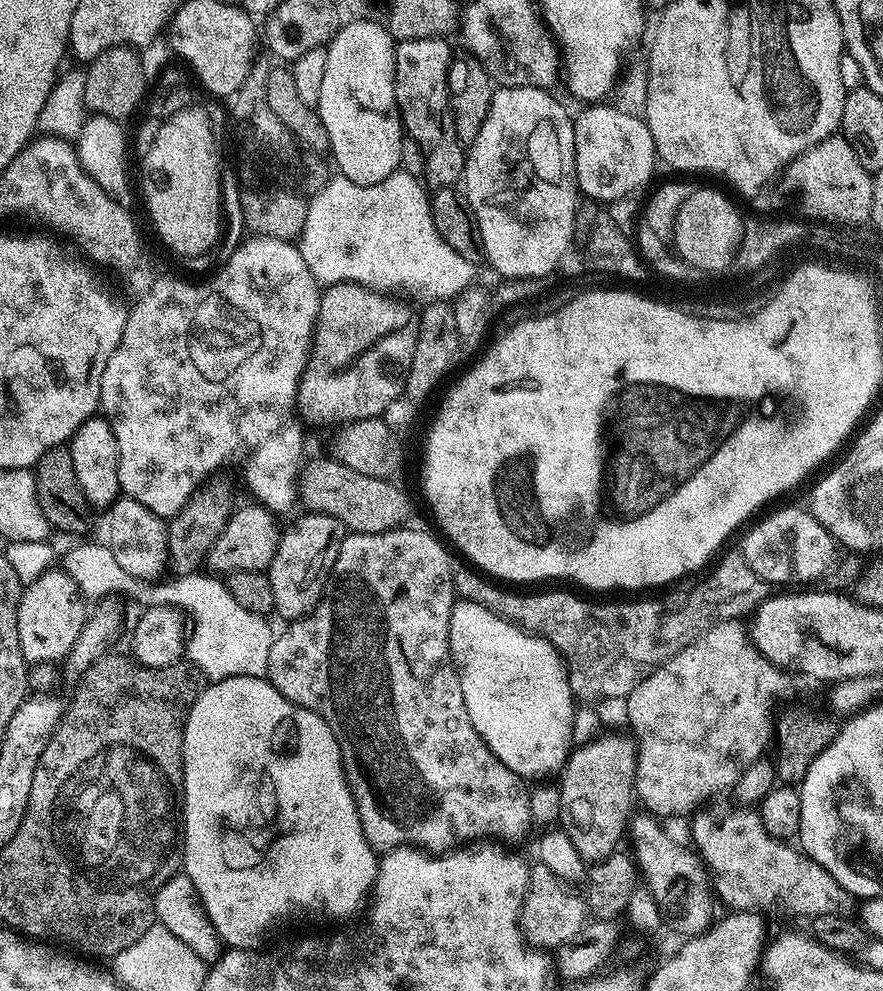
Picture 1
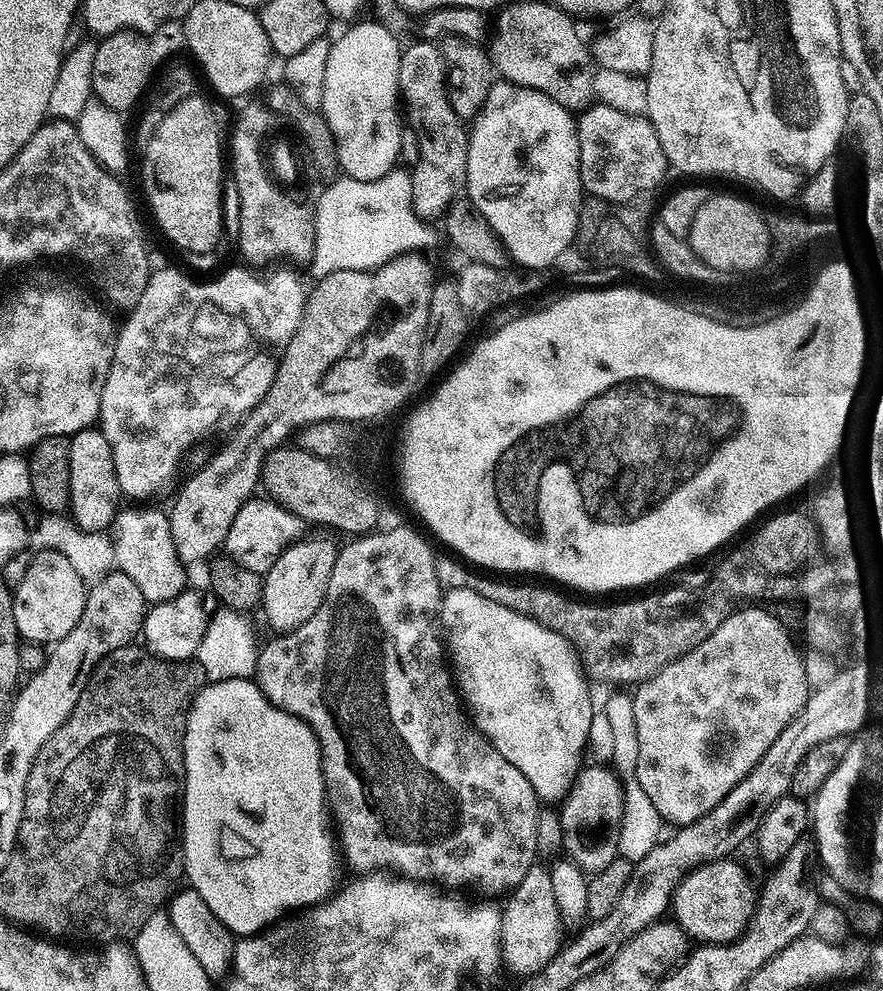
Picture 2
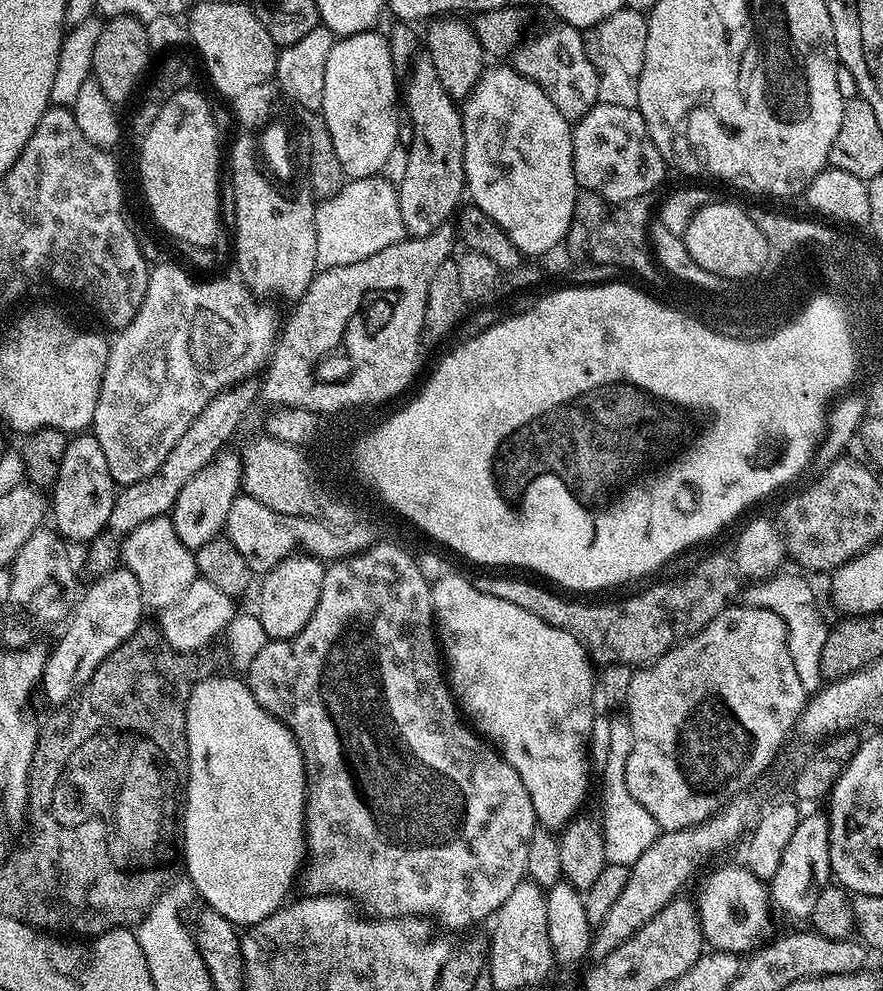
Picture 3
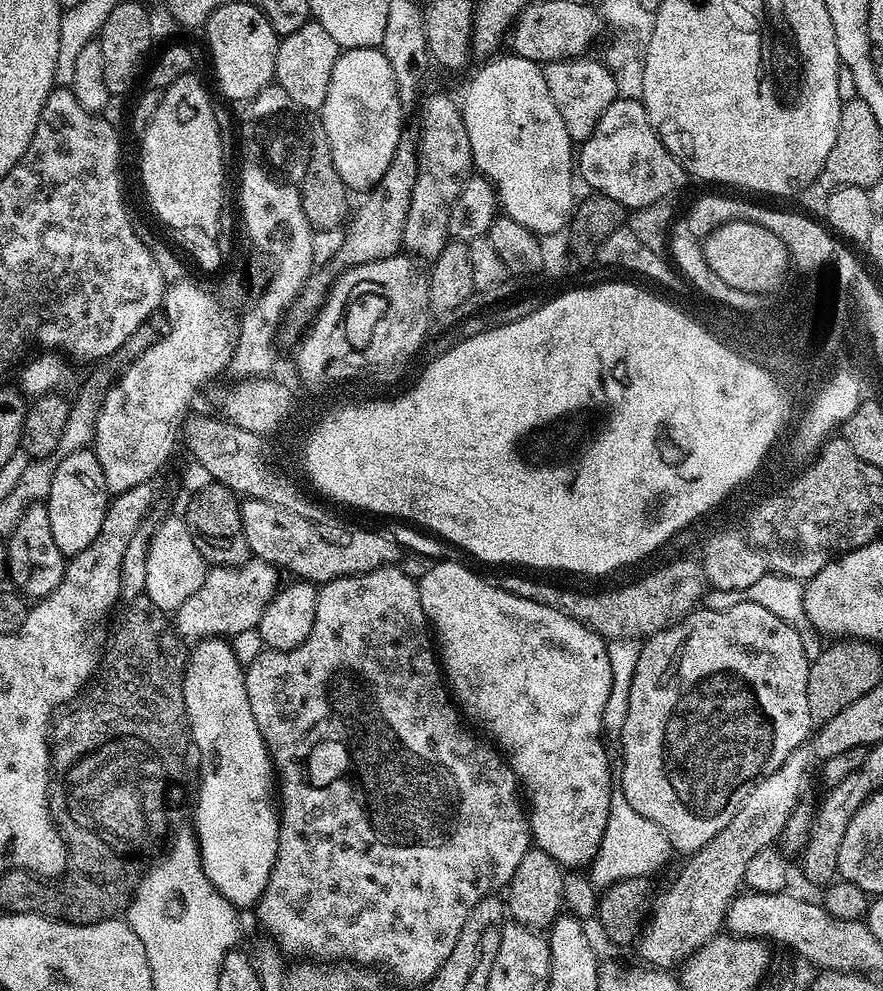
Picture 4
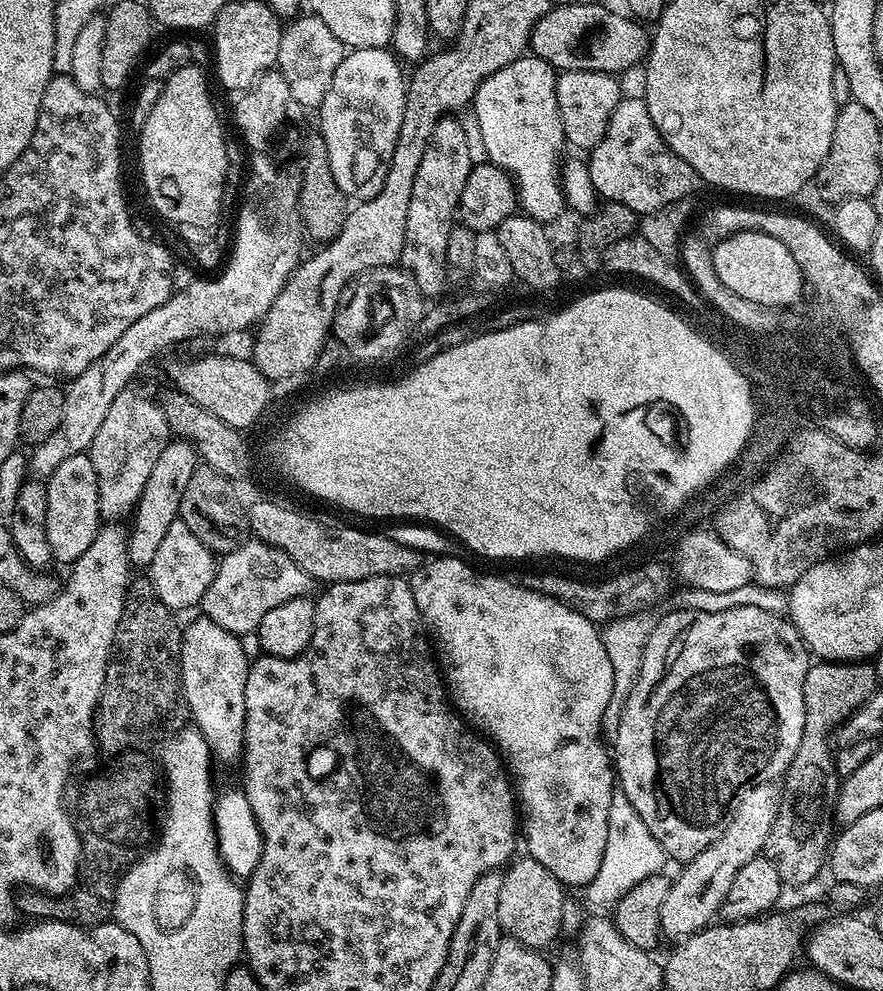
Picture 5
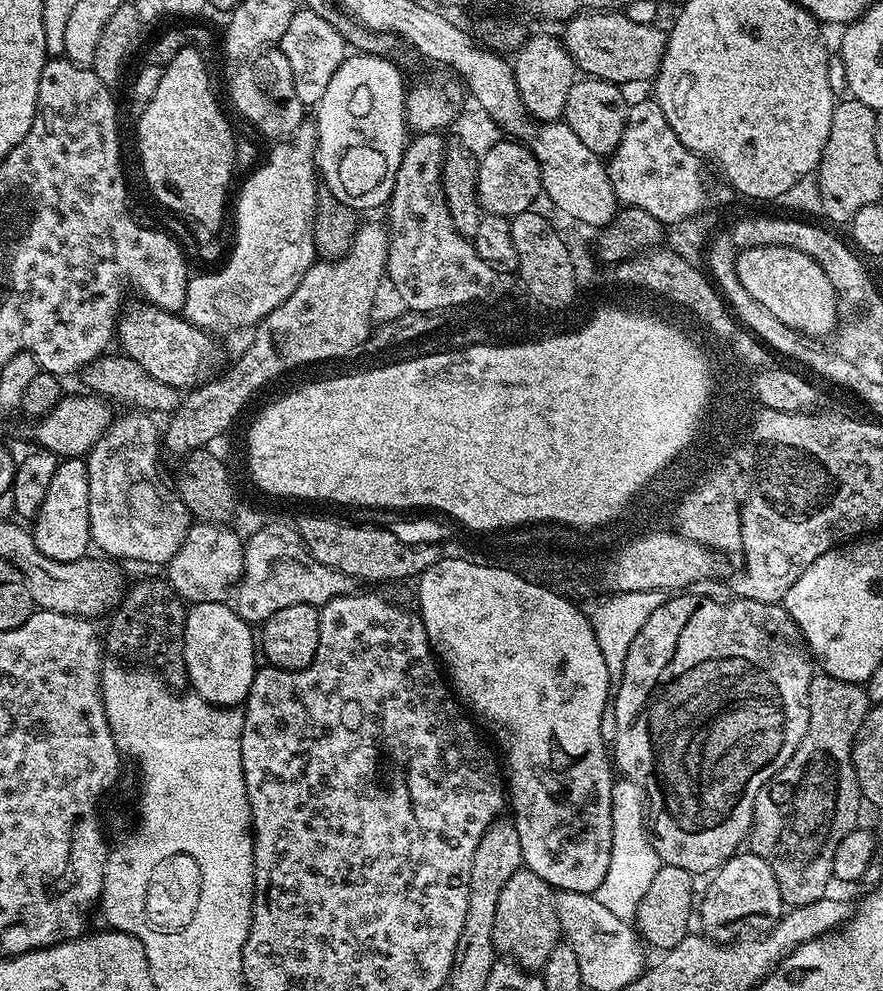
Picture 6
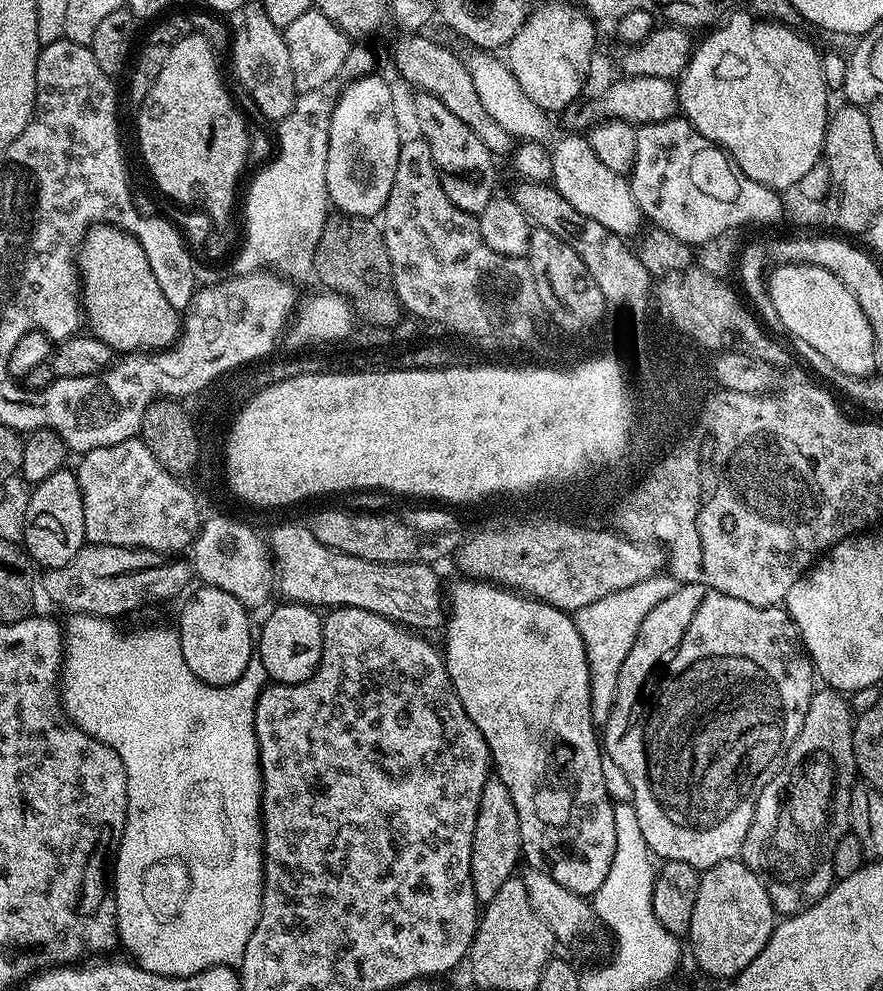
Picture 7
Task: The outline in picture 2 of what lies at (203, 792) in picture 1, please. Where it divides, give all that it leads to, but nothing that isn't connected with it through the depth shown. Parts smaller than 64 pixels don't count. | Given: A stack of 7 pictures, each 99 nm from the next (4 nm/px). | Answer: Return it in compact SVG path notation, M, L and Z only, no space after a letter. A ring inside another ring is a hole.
M251 679L205 683L203 690L194 698L191 710L188 711L188 725L184 731L184 814L182 817L182 831L184 834L184 876L186 877L187 883L195 892L202 894L202 902L206 902L206 906L210 906L210 910L214 910L217 918L237 937L254 936L257 932L263 932L264 929L272 927L273 924L285 919L285 917L295 913L297 910L307 910L317 904L323 904L337 891L338 885L336 886L336 879L340 876L340 864L336 861L338 836L334 831L333 817L330 815L330 797L328 795L328 786L324 780L324 756L320 753L318 738L306 721L299 720L297 716L290 714L286 710L274 707L262 694L259 684L253 682Z

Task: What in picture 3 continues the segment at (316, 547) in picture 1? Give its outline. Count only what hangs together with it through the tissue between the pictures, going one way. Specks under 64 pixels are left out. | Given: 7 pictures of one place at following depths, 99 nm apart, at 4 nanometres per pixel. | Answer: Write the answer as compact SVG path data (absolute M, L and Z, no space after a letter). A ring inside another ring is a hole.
M297 554L287 556L278 566L263 573L260 584L260 609L258 615L269 640L289 640L294 638L310 622L310 614L320 601L322 582L326 564L315 556Z

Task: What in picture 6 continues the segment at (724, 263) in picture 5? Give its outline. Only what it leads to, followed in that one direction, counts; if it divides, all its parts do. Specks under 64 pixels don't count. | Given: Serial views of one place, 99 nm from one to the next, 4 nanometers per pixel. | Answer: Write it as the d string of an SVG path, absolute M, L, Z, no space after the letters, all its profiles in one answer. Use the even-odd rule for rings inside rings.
M754 246L742 250L738 254L736 265L738 266L738 282L742 282L746 294L750 294L750 298L754 298L754 302L766 306L766 310L770 310L786 326L800 332L803 336L813 338L828 338L836 331L836 291L834 286L830 282L830 278L826 278L822 266L818 266L814 262L814 258L802 254L802 250L794 250L786 246Z

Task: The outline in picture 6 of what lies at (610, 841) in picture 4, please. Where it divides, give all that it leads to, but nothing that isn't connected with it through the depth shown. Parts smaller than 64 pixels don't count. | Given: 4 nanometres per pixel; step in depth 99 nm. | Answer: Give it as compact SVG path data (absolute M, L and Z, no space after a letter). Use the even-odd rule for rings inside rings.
M627 778L617 779L611 788L611 854L610 867L602 885L594 895L603 907L607 907L618 918L635 919L638 902L650 886L651 879L661 866L657 851L654 850L651 835L645 822L645 791L640 784Z

